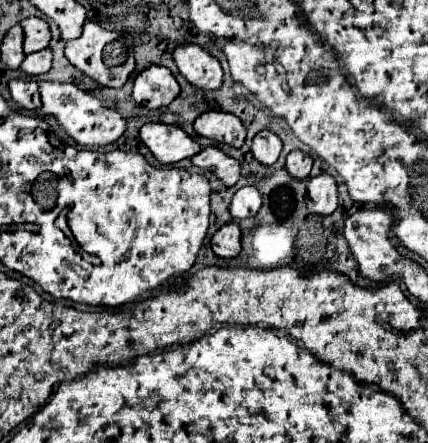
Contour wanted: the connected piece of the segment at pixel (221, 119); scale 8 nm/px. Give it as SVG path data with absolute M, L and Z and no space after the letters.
M220 110L200 114L194 122L194 130L198 136L226 144L230 148L240 148L246 138L246 128L242 126L242 122L236 116Z

